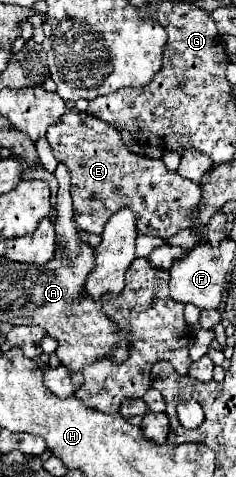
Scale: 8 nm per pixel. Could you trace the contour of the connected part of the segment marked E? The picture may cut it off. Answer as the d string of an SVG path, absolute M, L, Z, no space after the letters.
M68 110L62 122L50 126L46 132L52 154L58 162L66 164L72 178L72 200L74 200L74 222L78 228L100 234L102 226L120 208L130 208L136 214L138 234L170 238L184 228L200 228L198 204L200 186L178 172L168 170L162 160L154 160L142 154L130 152L114 126L80 112Z

